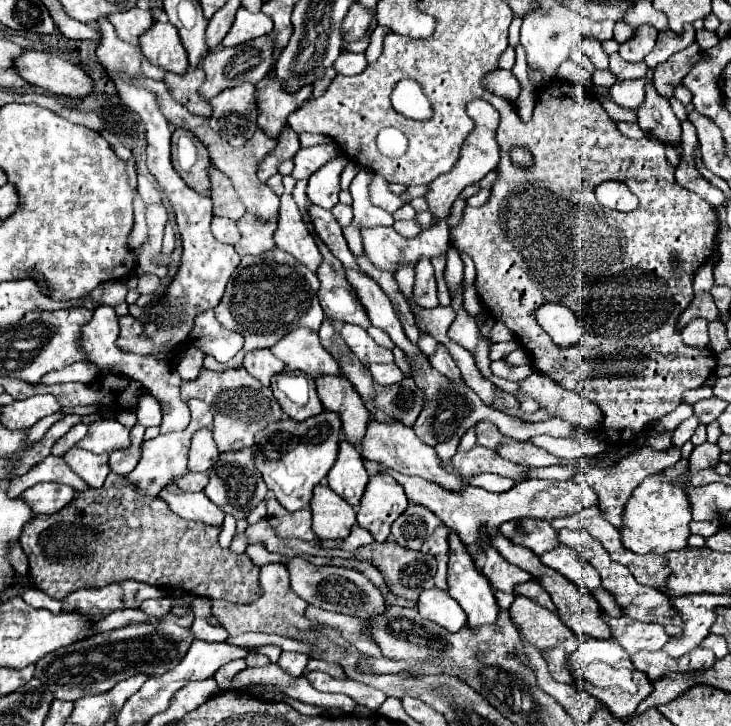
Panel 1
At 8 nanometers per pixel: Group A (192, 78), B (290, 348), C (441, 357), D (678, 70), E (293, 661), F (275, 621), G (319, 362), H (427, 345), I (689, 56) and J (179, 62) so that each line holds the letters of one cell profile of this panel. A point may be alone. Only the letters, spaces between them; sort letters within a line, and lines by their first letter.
A
B G
C
D I
E
F
H
J

